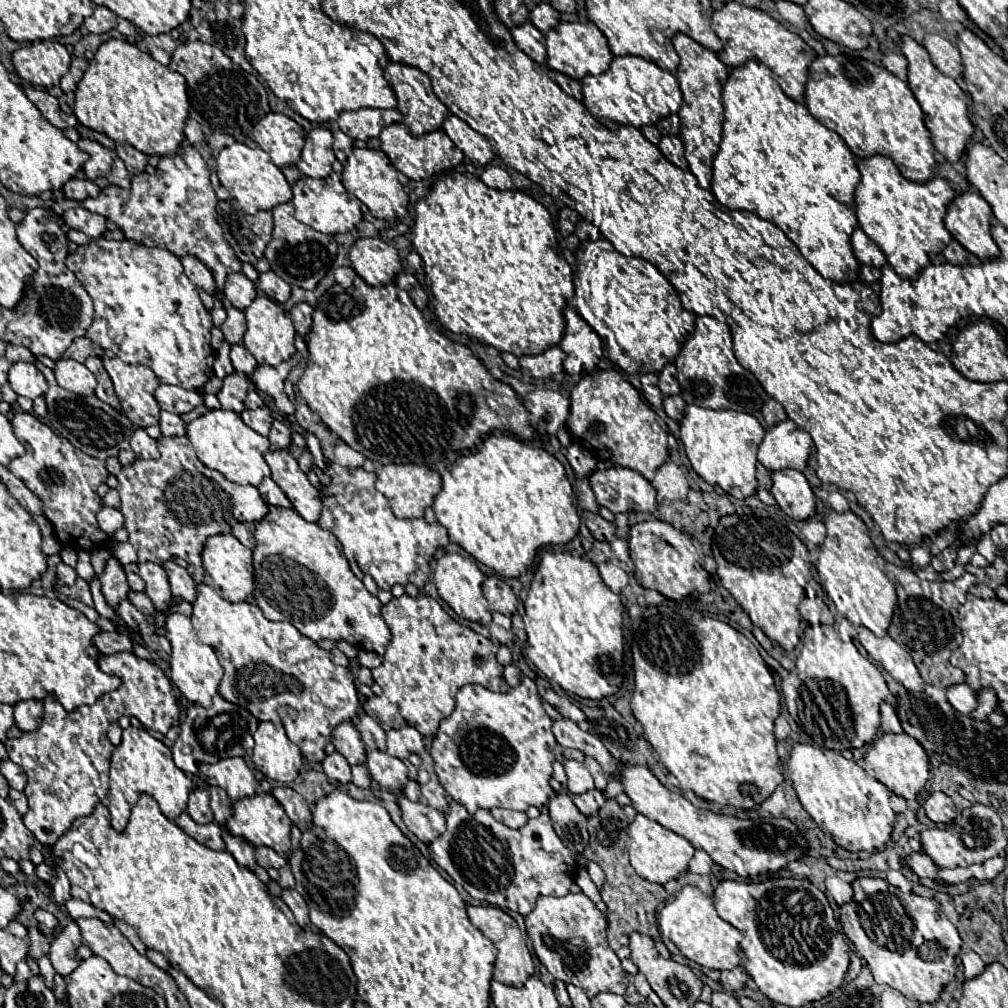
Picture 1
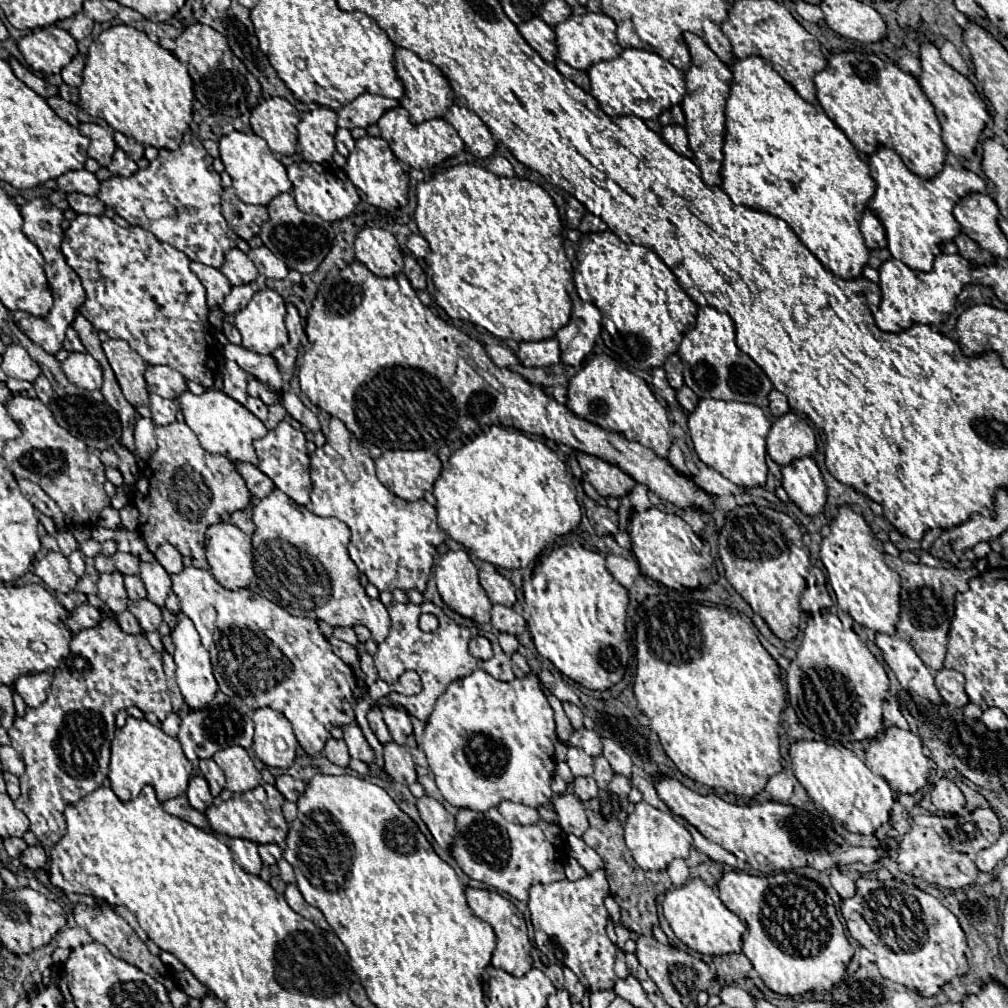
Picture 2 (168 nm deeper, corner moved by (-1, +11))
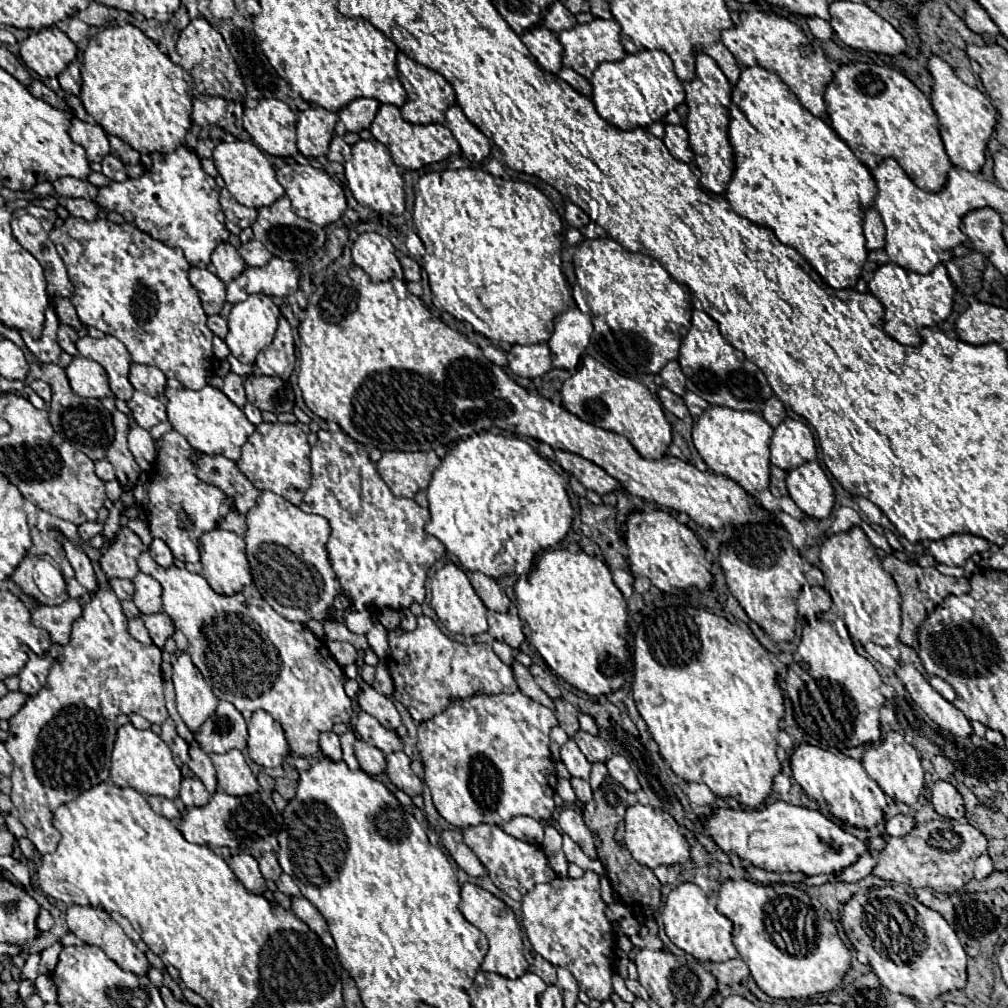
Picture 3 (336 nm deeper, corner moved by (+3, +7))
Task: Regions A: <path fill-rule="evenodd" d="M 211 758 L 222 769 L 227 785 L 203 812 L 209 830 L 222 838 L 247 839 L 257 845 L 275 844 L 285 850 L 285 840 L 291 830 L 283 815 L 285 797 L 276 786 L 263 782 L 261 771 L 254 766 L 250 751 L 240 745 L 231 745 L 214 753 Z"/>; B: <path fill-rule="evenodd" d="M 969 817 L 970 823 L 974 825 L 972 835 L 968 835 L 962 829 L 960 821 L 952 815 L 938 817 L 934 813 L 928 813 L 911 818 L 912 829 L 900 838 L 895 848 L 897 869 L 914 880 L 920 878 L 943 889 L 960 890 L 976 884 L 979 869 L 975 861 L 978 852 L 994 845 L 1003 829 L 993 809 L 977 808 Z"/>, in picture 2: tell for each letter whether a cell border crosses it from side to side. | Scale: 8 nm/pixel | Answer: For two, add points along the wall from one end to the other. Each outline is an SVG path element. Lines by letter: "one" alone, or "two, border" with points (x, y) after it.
A: two, border (262, 783), (242, 792), (226, 788)
B: one

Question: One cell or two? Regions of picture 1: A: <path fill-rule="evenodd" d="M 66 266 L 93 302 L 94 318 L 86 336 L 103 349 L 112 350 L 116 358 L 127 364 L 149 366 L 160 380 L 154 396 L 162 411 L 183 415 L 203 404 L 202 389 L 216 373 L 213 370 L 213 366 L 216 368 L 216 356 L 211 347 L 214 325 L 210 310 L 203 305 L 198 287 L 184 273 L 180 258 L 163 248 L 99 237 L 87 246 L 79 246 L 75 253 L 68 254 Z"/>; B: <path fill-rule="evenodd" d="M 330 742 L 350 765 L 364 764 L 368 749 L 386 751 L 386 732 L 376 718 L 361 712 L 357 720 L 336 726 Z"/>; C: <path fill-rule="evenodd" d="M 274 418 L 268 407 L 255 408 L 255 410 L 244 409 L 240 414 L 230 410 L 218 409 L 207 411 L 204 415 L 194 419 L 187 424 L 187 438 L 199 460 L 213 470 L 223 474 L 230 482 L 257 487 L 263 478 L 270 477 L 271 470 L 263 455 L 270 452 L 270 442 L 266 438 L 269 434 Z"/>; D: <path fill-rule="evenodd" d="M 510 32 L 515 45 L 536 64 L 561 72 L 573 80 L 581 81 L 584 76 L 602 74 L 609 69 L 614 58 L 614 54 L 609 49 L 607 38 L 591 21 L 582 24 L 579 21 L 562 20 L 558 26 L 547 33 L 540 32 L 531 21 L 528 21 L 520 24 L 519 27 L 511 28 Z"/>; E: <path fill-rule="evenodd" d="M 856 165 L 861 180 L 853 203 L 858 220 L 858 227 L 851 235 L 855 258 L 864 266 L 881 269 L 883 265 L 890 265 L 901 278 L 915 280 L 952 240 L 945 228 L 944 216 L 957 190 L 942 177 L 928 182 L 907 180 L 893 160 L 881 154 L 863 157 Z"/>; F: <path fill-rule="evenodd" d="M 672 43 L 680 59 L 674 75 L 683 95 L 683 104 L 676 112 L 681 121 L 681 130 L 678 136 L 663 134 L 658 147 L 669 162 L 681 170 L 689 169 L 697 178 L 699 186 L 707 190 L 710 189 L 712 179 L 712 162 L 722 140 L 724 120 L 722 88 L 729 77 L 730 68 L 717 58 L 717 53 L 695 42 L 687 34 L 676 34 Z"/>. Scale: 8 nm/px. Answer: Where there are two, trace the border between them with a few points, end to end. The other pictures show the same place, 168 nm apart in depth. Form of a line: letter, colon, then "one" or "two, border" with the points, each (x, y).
A: two, border (160, 383), (170, 383), (185, 389), (198, 389), (201, 391)
B: two, border (355, 721), (358, 734), (367, 749)
C: two, border (240, 414), (239, 416), (251, 428), (265, 436)
D: two, border (544, 33), (545, 50), (546, 67)
E: two, border (858, 227), (878, 248), (888, 264)
F: two, border (679, 135), (683, 152), (688, 168)

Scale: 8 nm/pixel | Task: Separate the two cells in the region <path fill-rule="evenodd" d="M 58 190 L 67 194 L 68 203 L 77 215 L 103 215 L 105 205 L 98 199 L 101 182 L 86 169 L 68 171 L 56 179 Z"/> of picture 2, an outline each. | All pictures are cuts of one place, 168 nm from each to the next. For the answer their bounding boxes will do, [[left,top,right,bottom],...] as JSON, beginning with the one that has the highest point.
[[56,169,101,196],[67,193,105,215]]

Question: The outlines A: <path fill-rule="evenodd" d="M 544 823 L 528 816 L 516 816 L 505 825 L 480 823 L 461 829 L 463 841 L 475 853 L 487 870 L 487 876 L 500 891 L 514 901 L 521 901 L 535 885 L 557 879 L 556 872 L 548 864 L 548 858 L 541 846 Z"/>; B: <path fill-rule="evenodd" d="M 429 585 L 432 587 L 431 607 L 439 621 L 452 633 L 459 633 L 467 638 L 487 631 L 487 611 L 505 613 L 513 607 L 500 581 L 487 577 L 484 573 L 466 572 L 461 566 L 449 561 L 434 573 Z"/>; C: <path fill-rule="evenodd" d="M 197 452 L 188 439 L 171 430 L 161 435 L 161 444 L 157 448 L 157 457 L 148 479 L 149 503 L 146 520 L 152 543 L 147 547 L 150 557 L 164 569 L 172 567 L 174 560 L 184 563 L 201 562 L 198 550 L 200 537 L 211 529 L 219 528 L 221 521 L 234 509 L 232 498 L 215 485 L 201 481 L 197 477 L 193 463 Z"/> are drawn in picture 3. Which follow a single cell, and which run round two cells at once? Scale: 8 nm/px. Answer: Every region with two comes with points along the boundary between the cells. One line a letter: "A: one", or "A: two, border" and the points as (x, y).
A: two, border (500, 827), (521, 840), (540, 845)
B: two, border (467, 572), (466, 575), (471, 587), (489, 609)
C: two, border (154, 538), (159, 538), (169, 548), (175, 558)

